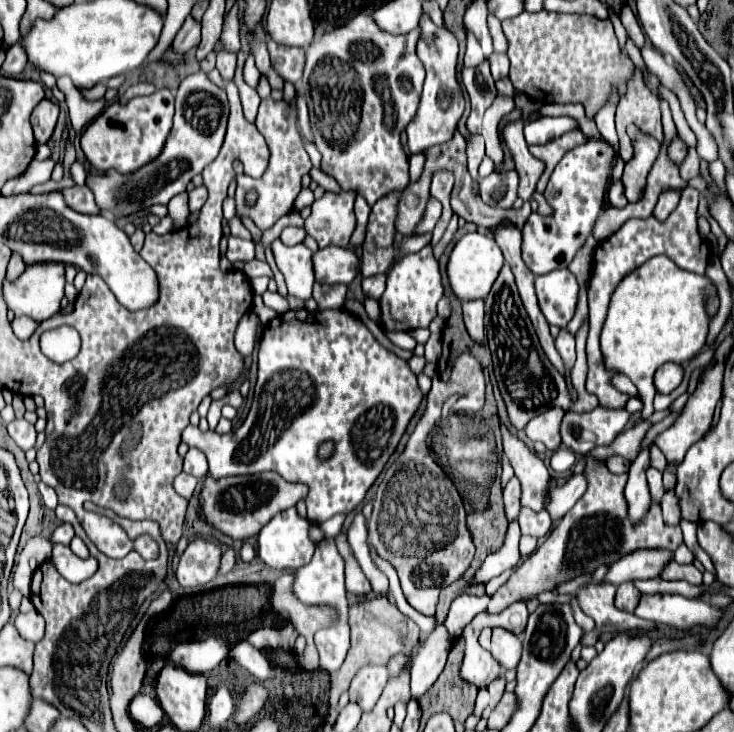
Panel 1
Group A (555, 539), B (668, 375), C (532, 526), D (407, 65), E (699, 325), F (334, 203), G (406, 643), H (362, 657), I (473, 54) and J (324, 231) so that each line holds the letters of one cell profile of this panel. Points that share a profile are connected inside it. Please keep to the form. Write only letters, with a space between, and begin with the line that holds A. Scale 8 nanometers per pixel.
A
B
C
D
E
F J
G H
I

